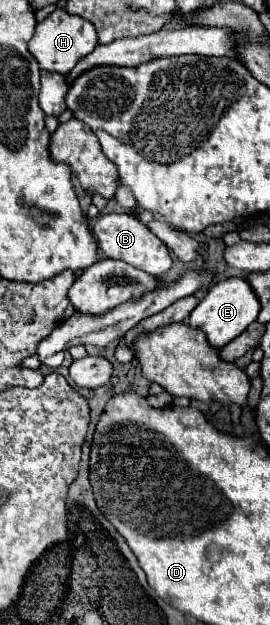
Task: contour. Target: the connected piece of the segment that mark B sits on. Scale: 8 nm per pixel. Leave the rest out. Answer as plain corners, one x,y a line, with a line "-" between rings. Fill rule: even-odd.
103,214
103,216
99,216
93,232
99,240
99,248
103,250
103,254
107,258
123,260
123,262
127,262
143,272
149,272
153,276
161,276
163,272
167,272
171,268
169,248
145,224
141,224
131,214

